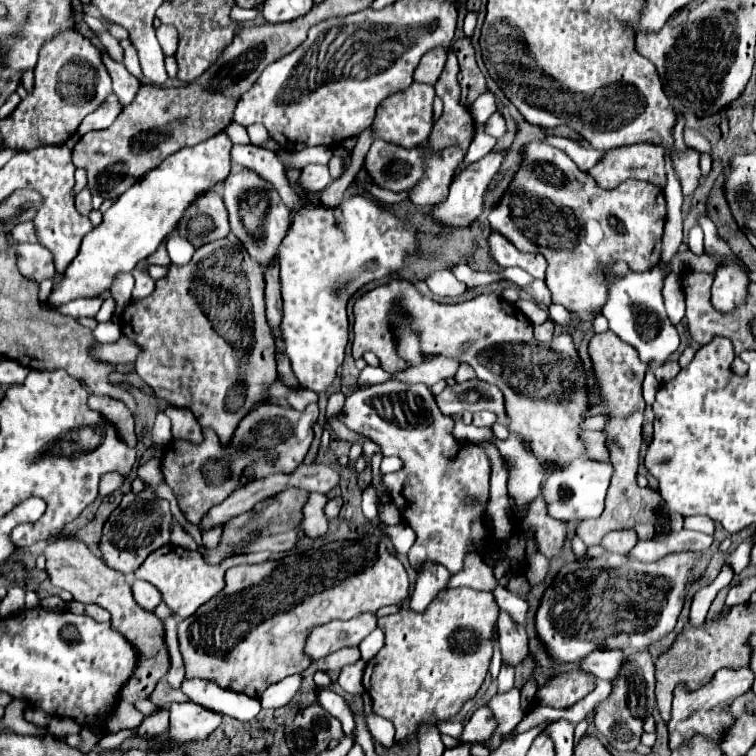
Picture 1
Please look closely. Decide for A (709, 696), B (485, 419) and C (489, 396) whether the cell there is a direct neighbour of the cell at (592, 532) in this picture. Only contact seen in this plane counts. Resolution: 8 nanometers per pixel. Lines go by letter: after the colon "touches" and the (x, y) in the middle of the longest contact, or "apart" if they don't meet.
A: apart
B: apart
C: apart

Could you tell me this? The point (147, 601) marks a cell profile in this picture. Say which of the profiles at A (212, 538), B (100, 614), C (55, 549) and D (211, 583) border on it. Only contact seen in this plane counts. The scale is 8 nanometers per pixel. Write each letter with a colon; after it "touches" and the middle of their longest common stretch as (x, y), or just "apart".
A: apart
B: apart
C: touches (137, 602)
D: touches (151, 584)

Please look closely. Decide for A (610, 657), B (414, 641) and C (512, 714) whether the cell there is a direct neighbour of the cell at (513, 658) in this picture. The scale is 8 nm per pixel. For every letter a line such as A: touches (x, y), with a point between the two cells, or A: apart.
A: apart
B: touches (496, 623)
C: apart

